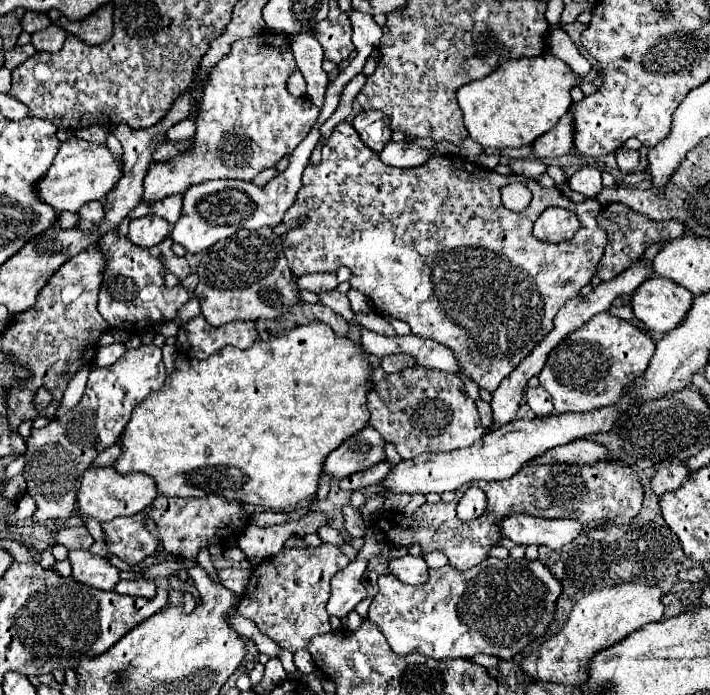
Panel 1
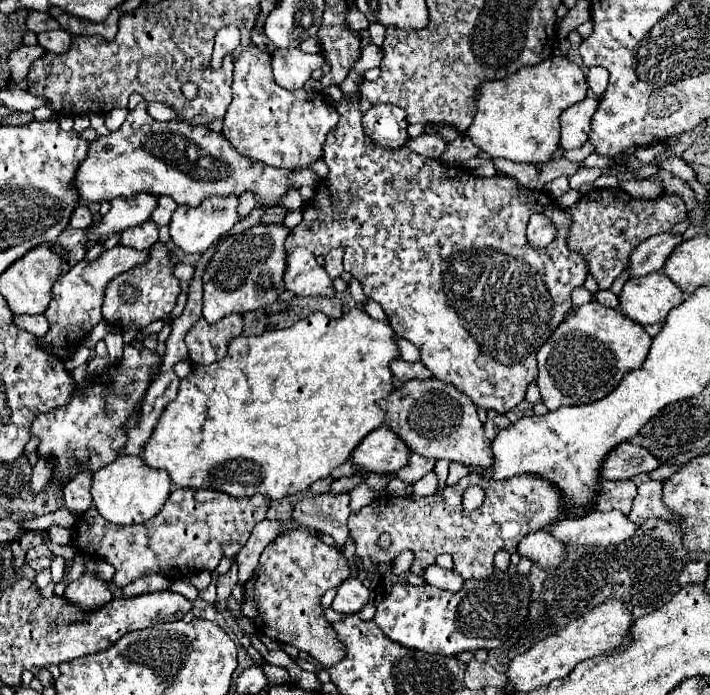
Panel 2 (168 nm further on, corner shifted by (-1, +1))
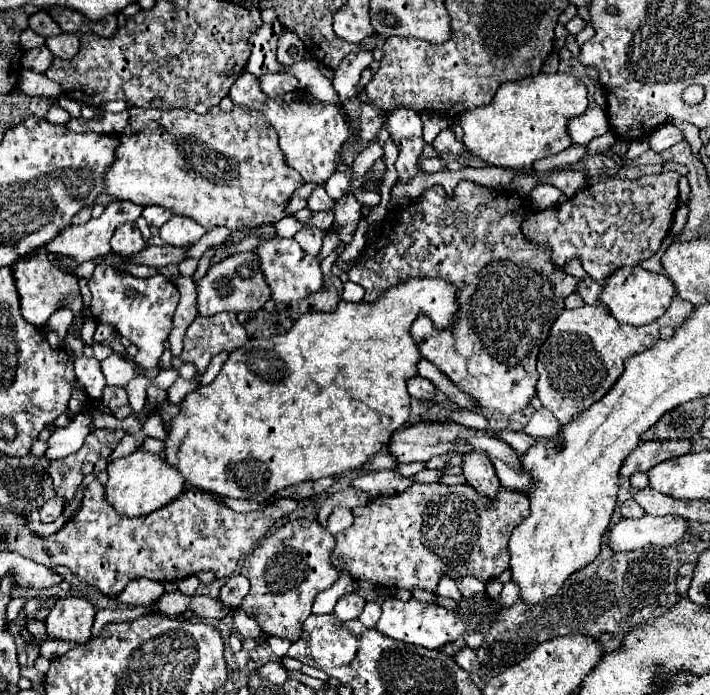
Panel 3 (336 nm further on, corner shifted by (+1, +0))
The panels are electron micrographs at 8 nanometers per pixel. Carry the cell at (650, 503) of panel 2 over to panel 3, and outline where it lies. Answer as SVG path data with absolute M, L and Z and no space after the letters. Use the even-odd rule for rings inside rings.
M626 500L622 506L620 506L620 512L624 518L640 518L640 516L646 516L644 508L636 502L636 500Z

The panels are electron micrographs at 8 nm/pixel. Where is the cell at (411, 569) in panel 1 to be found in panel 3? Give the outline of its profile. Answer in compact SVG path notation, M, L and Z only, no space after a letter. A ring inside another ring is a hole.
M464 576L464 578L456 580L456 586L462 592L462 596L474 596L474 594L484 592L484 584L472 576Z

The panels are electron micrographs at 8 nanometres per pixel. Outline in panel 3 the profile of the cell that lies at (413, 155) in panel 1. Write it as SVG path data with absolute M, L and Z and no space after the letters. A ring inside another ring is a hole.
M450 128L442 130L430 146L432 146L440 156L444 156L444 154L462 154L462 152L464 152L464 146L454 138L454 132L452 132Z

